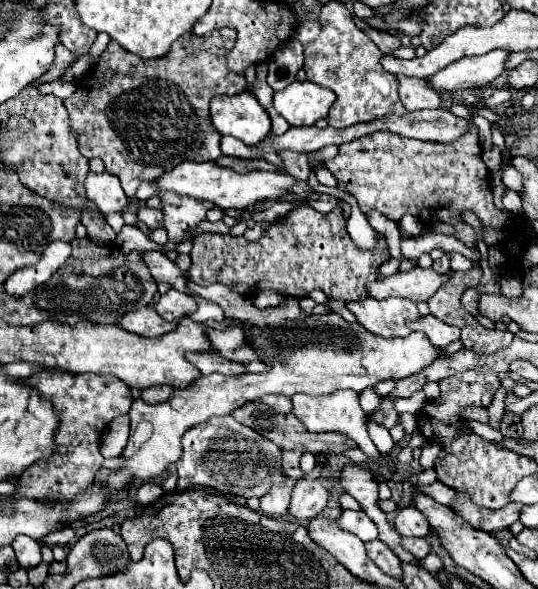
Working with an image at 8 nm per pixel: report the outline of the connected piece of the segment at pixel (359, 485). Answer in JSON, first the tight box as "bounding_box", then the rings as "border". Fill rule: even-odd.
{"bounding_box":[341,464,419,564],"border":[[[347,464],[343,468],[343,474],[341,474],[341,484],[347,490],[347,494],[351,494],[361,504],[363,512],[375,522],[375,526],[379,530],[379,540],[383,540],[403,562],[419,564],[415,560],[415,556],[409,556],[409,552],[401,550],[401,546],[397,544],[399,534],[389,524],[385,512],[377,506],[379,496],[377,496],[377,480],[373,478],[373,474],[367,468],[359,468],[355,464]]]}

